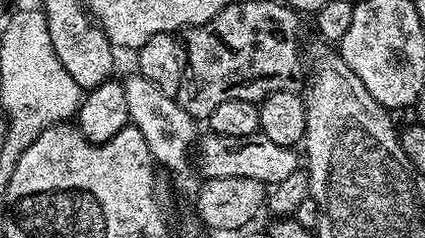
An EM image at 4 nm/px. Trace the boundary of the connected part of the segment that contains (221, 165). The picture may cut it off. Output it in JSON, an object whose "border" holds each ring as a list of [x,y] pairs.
{"border":[[[208,131],[199,138],[194,149],[194,161],[200,164],[200,169],[204,172],[205,178],[209,177],[233,177],[234,179],[254,179],[260,181],[265,187],[271,187],[282,183],[282,179],[287,179],[289,175],[298,172],[296,165],[295,148],[287,145],[273,143],[271,139],[266,139],[262,132],[254,135],[218,135]]]}

